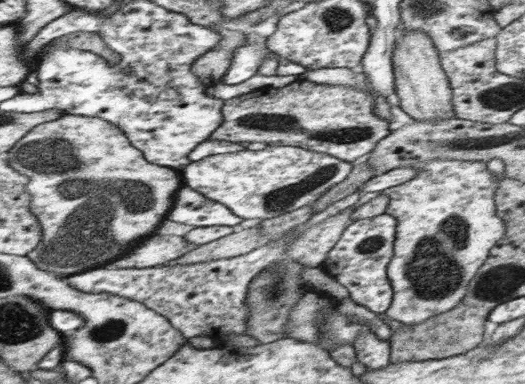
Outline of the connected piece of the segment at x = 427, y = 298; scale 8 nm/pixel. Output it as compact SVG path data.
M429 159L413 167L420 170L415 178L381 192L389 197L386 212L396 221L393 259L387 267L394 295L385 313L404 325L421 324L458 307L467 285L506 232L493 201L501 177L487 169L487 162Z

